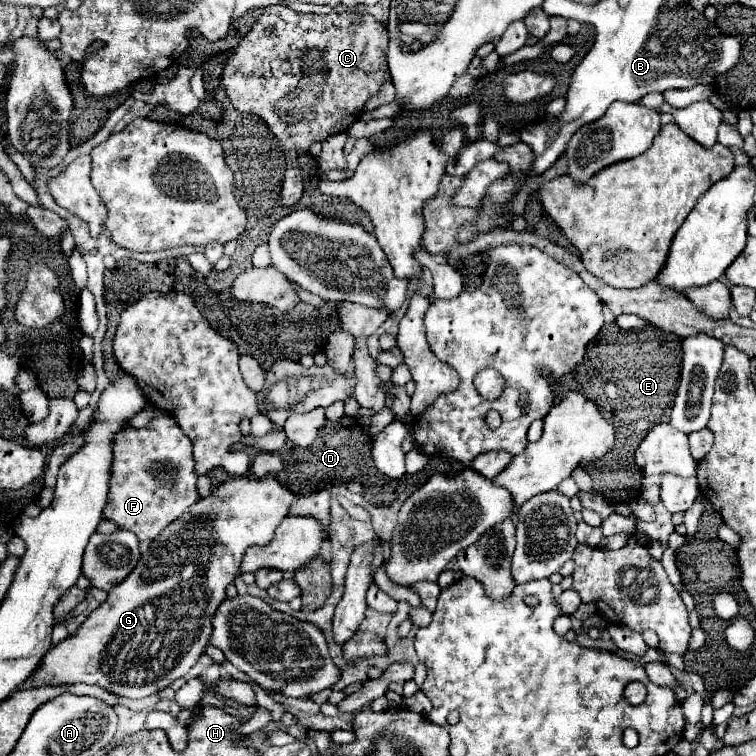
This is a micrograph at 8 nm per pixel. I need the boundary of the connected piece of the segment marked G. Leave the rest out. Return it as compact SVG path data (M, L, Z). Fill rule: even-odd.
M270 475L264 479L236 477L216 487L210 497L194 503L150 543L148 551L140 557L140 565L108 593L106 601L86 617L74 635L66 637L44 655L40 667L28 677L24 687L72 685L82 681L100 685L128 699L142 699L162 691L174 679L184 677L212 637L212 617L226 597L226 587L240 573L240 561L246 549L272 541L276 527L288 515L292 499L294 495ZM196 589L200 589L206 599L196 597Z

